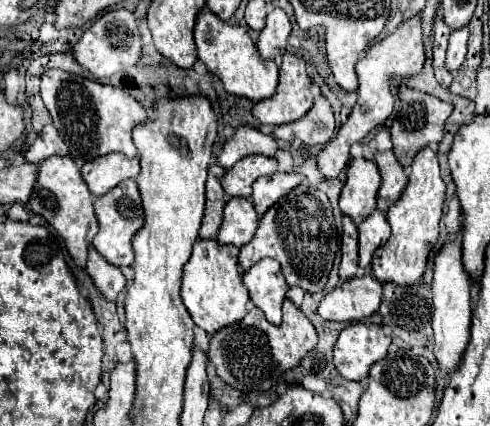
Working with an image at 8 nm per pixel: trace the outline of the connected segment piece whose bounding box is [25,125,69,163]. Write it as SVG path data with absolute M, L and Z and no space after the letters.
M45 125L43 131L33 141L33 145L27 149L25 159L31 163L41 163L51 155L67 155L67 151L69 149L67 149L65 141L59 137L57 129L53 125Z

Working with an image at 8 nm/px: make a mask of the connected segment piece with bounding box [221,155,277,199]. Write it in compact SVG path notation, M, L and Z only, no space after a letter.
M251 155L237 161L229 171L225 171L221 185L229 197L251 197L251 185L261 175L273 175L277 171L277 161L267 155Z

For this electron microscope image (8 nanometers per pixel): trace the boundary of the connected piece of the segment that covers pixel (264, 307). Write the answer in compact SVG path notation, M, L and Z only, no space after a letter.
M265 257L249 271L243 273L243 285L247 287L251 301L265 313L267 321L273 325L281 323L281 303L289 285L281 273L277 261Z

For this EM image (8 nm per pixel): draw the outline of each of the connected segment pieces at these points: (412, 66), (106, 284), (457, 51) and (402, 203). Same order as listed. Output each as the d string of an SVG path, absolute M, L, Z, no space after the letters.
M411 17L409 21L401 23L389 37L383 41L373 43L367 53L357 61L357 77L359 77L359 89L357 89L357 103L349 115L349 121L341 125L337 135L327 143L327 147L317 155L317 165L325 177L337 177L349 163L349 147L353 143L359 143L371 129L381 125L393 111L393 95L389 91L389 85L393 79L403 79L417 75L425 63L425 49L423 49L423 35L421 35L421 17Z
M89 247L89 257L87 257L85 271L91 275L97 289L101 291L101 295L107 301L115 301L117 293L125 287L125 277L119 271L119 267L113 267L111 263L105 263L105 259L101 259L101 253L95 247Z
M457 29L451 33L449 37L449 47L447 47L447 59L445 59L445 67L449 73L455 73L459 69L459 65L465 59L467 53L467 39L469 39L469 29Z
M425 147L413 159L405 193L401 193L401 197L387 209L387 221L393 233L389 241L375 251L371 261L371 273L377 281L409 287L421 279L427 267L429 253L433 251L439 239L439 219L443 213L443 199L445 183L439 175L437 155L431 147Z

